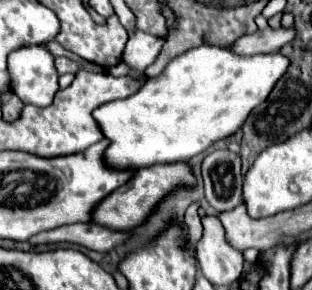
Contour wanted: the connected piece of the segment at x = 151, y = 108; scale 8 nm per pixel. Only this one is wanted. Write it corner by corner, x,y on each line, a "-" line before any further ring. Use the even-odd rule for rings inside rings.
200,45
184,51
174,57
174,61
154,79
148,79
146,85
126,97
116,99
112,103
104,103
94,111
94,119
98,121
106,139
110,139
110,147
104,151
106,163
116,169
140,169
154,163
176,163
188,161
194,155
206,151
212,143
234,135
248,115
268,99
272,87
286,73
290,59
282,53
268,55
238,55
230,47
218,45

